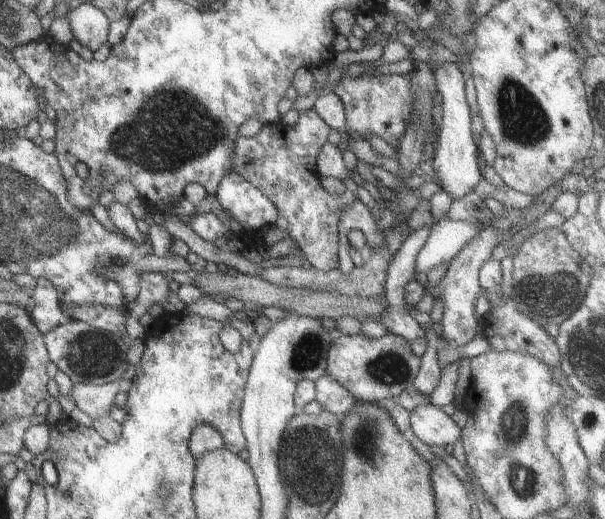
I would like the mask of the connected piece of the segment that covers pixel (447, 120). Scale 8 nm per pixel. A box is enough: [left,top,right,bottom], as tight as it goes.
[410,62,480,200]

